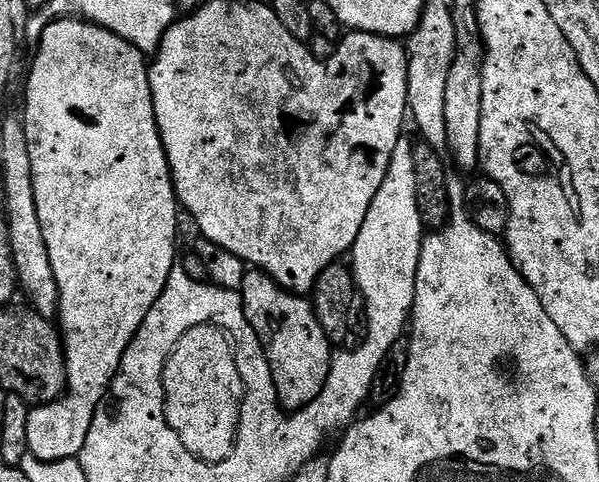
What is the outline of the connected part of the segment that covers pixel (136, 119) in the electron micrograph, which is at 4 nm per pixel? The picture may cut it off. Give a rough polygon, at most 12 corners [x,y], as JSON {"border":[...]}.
{"border":[[50,21],[21,113],[78,458],[171,278],[181,209],[144,54]]}

